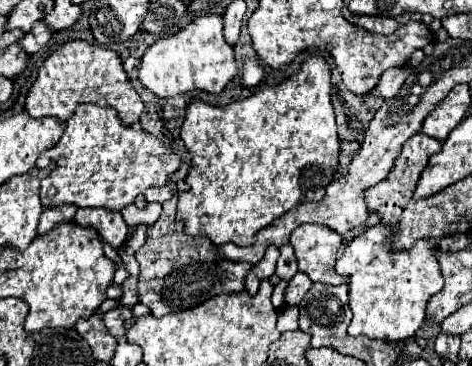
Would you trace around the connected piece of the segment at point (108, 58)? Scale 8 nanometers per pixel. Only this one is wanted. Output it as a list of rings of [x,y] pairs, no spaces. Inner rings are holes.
[[[71,40],[51,54],[41,66],[39,76],[27,94],[27,112],[33,118],[51,116],[67,122],[83,102],[115,108],[125,126],[133,126],[143,112],[143,102],[131,86],[121,58],[113,50],[87,44],[85,40]]]

